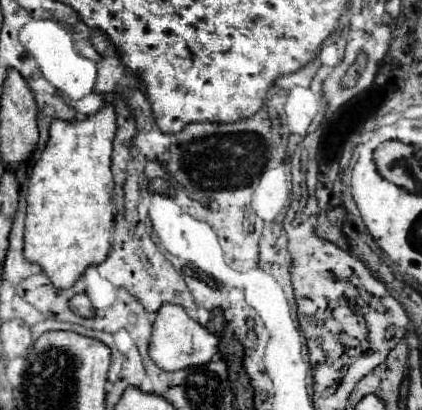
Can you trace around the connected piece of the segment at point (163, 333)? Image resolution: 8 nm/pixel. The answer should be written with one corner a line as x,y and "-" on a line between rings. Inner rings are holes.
162,305
154,321
154,333
150,339
150,357
164,371
178,371
192,365
210,363
218,353
218,337
202,327
198,321
190,319
180,305

